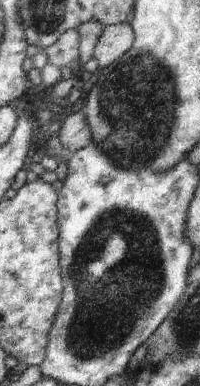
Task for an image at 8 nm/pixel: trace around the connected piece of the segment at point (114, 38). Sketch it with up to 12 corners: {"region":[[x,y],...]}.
{"region":[[127,22],[103,27],[93,54],[103,70],[130,50]]}

